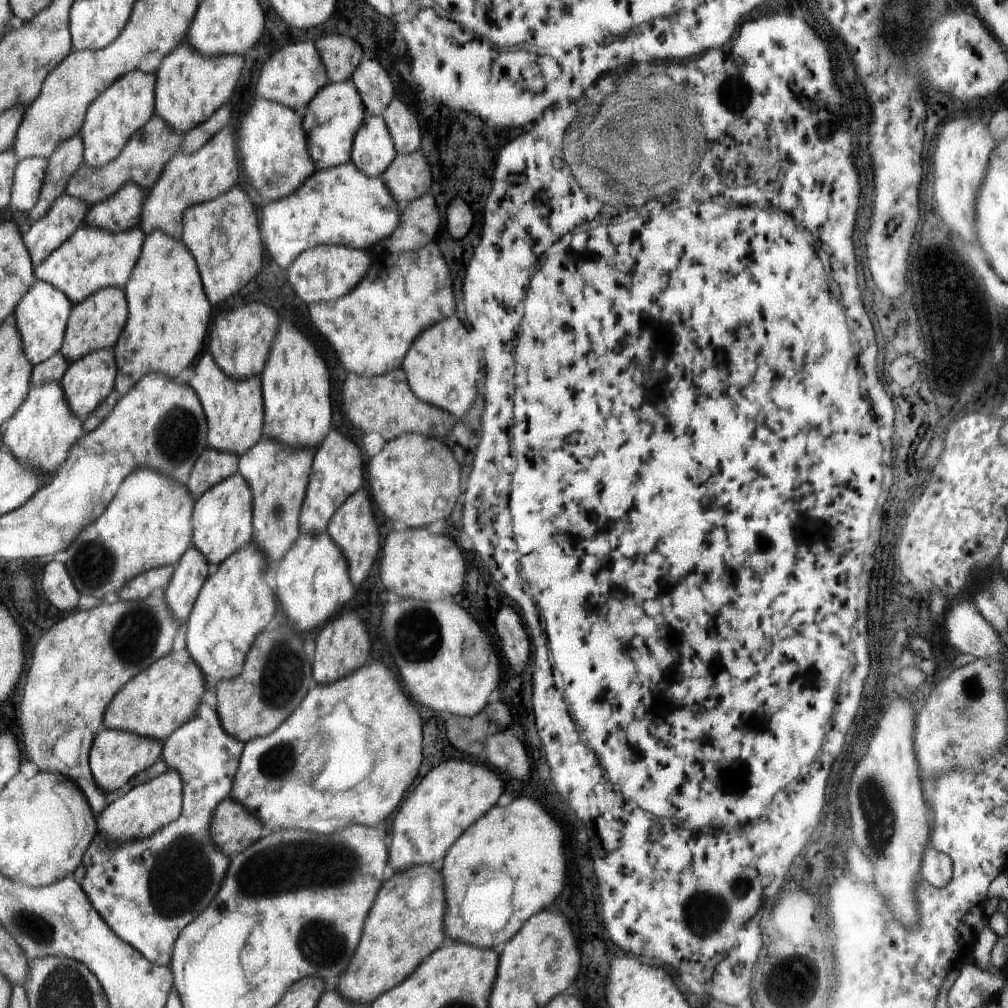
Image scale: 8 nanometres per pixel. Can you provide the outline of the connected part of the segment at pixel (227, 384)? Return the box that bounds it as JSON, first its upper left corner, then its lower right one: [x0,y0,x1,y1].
[190,354,264,458]

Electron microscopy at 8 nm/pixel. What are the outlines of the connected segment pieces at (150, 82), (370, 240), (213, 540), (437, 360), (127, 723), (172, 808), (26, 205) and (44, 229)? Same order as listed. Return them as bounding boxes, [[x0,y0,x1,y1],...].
[[79,70,156,168],[259,160,400,270],[192,472,253,564],[402,315,484,420],[103,643,206,742],[99,768,183,849],[12,157,48,212],[25,192,89,266]]

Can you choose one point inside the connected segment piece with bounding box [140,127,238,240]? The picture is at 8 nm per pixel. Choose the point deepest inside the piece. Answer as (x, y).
(186, 180)

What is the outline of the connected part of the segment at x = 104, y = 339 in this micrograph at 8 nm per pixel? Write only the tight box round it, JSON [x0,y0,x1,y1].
[59,287,129,364]

